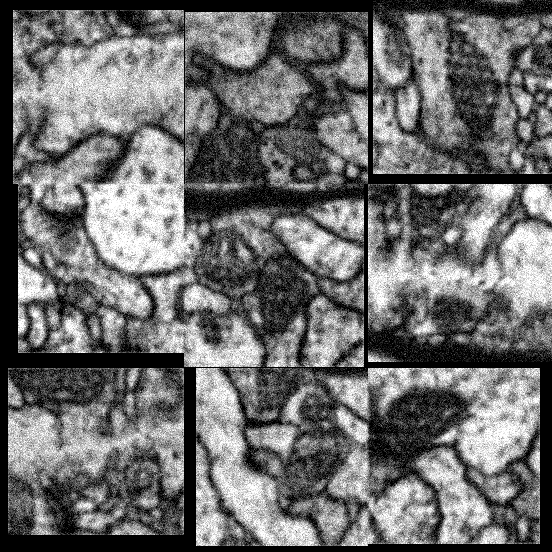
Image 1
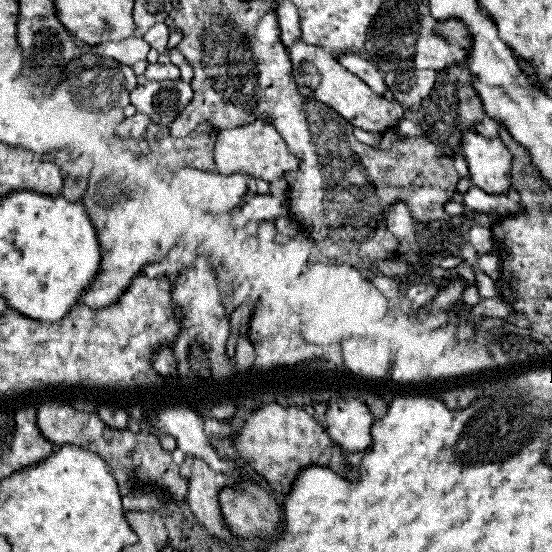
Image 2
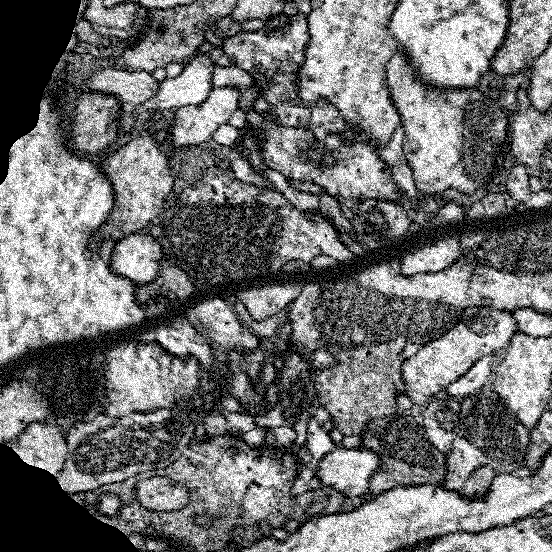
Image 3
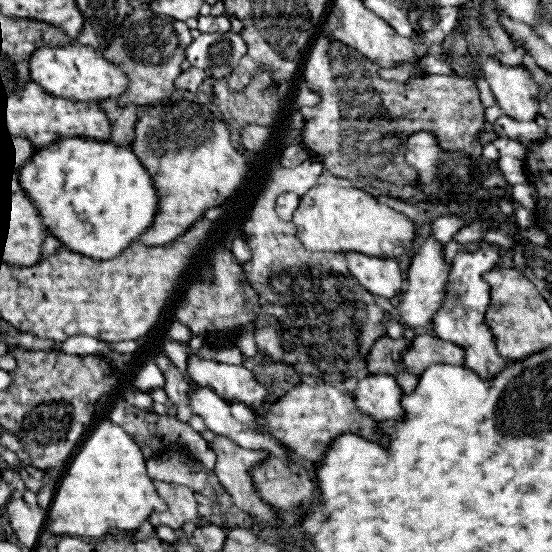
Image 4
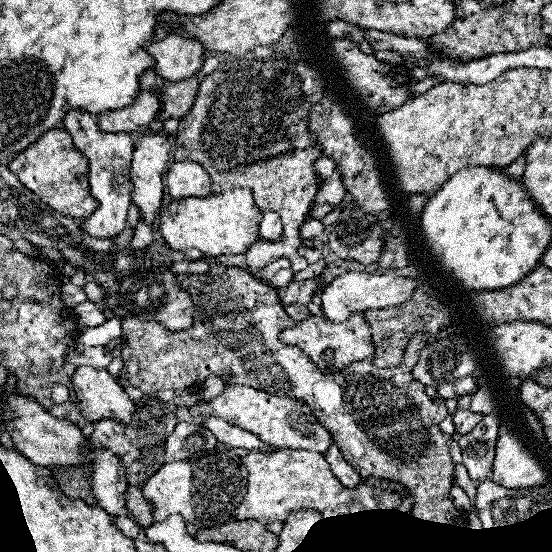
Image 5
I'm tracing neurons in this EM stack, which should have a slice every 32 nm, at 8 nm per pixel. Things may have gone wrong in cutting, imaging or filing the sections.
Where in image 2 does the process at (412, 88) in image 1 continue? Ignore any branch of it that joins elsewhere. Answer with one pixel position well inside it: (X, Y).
(290, 26)

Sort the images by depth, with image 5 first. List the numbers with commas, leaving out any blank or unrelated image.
5, 4, 2, 3, 1

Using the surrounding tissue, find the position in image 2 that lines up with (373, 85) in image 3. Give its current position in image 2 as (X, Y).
(115, 318)

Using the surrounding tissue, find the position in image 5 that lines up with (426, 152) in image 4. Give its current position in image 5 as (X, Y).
(170, 308)

